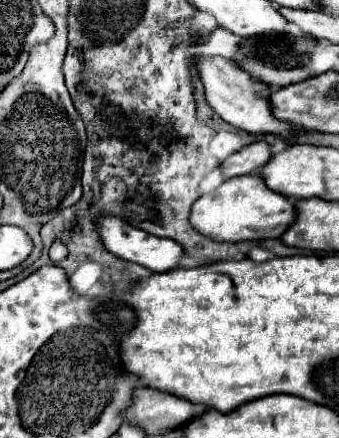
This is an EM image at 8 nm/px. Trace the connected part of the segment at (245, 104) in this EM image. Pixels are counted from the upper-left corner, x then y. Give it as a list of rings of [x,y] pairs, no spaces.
[[[195,55],[195,67],[199,71],[201,83],[205,85],[207,103],[229,125],[247,133],[275,131],[275,135],[287,135],[291,131],[297,131],[295,127],[287,127],[287,123],[279,123],[279,119],[271,115],[271,107],[267,103],[269,87],[265,83],[255,83],[255,79],[251,79],[245,71],[239,71],[239,67],[235,67],[235,63],[231,63],[229,59]]]

